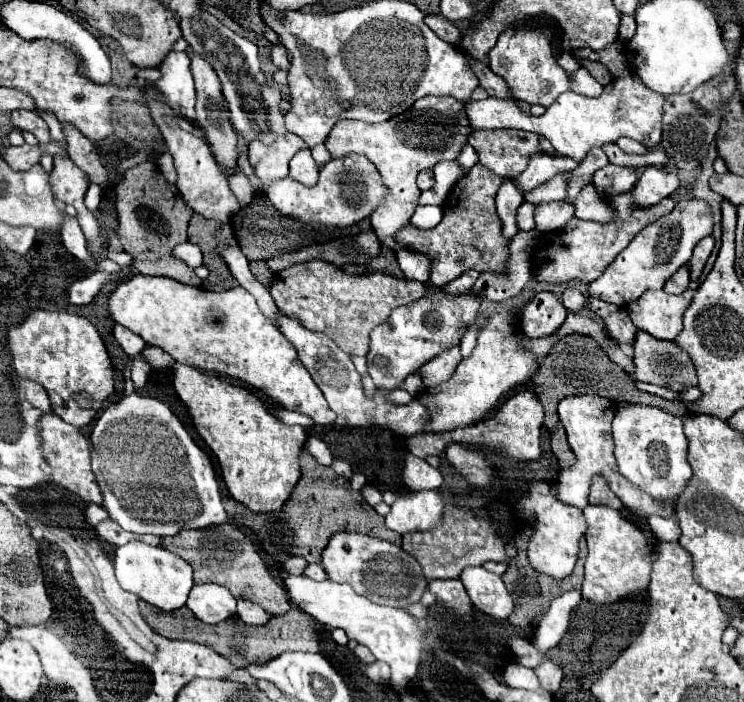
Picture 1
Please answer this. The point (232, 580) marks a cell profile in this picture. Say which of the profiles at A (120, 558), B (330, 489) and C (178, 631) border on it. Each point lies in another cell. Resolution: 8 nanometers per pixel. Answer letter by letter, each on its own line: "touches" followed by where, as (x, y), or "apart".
A: touches (183, 559)
B: touches (237, 524)
C: touches (284, 613)

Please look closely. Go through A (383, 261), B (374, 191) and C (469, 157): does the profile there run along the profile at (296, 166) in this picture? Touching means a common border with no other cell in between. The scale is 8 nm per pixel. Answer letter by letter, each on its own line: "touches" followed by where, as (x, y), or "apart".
A: apart
B: touches (303, 184)
C: apart

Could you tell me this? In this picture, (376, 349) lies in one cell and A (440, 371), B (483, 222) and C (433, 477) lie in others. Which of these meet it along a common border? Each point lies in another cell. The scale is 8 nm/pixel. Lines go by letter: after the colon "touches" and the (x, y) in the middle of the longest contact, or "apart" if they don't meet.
A: touches (437, 356)
B: touches (435, 284)
C: apart

